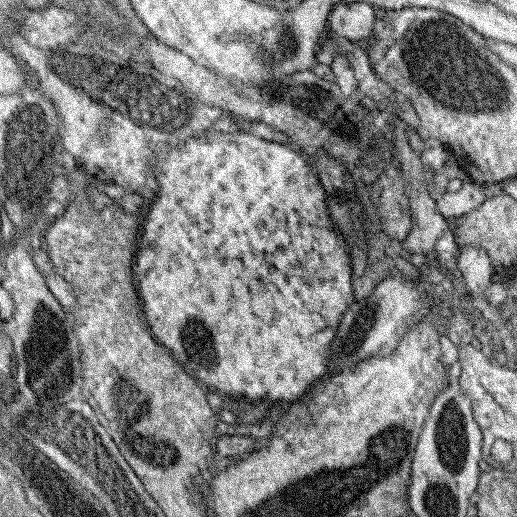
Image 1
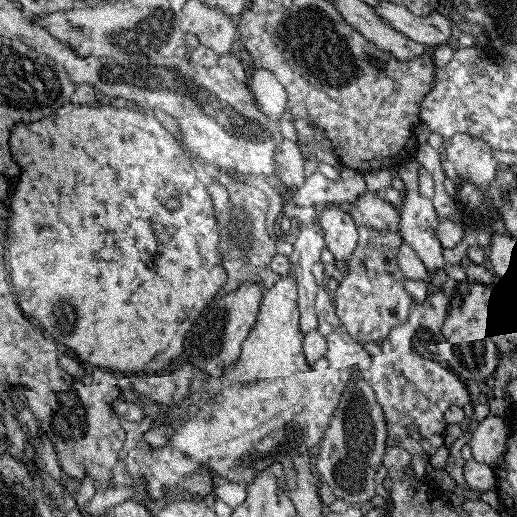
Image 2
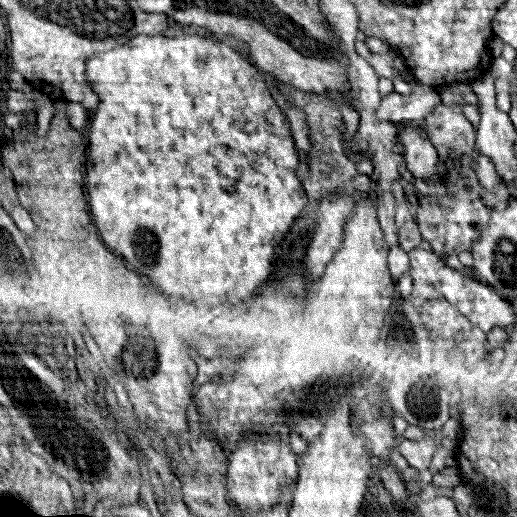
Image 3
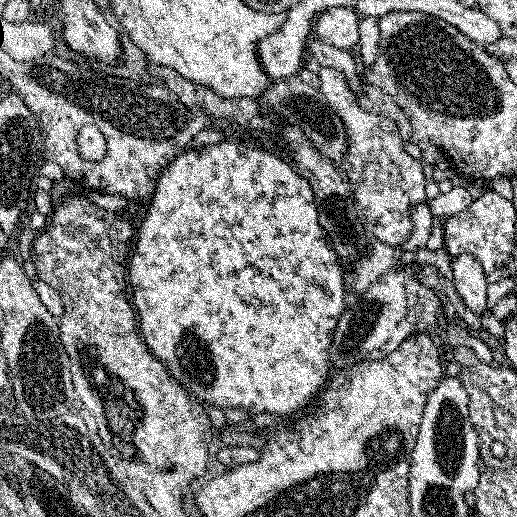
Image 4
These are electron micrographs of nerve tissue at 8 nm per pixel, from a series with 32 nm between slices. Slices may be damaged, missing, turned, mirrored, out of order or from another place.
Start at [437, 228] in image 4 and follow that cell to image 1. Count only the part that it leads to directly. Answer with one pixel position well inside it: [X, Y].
[447, 249]

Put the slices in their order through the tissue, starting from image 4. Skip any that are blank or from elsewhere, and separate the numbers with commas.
4, 1, 3, 2

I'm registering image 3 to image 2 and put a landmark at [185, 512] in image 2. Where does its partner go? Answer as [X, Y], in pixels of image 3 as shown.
[260, 445]

